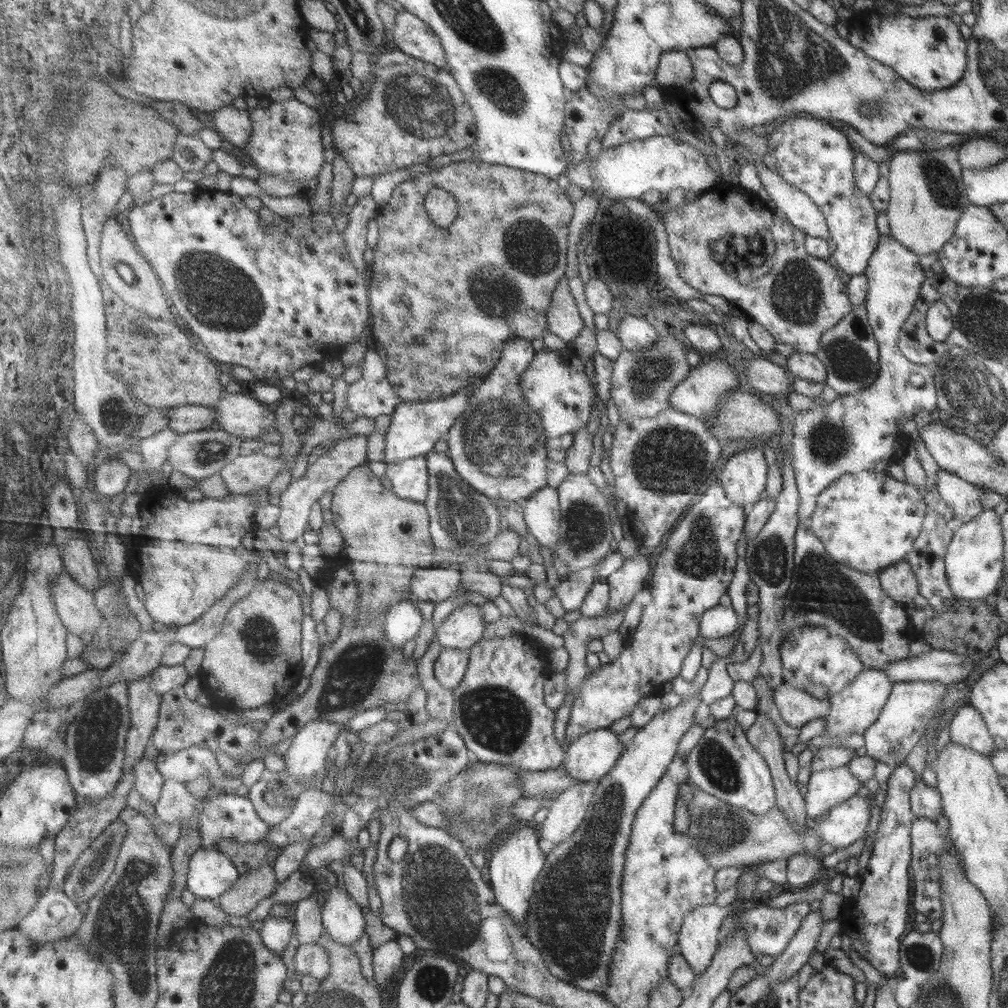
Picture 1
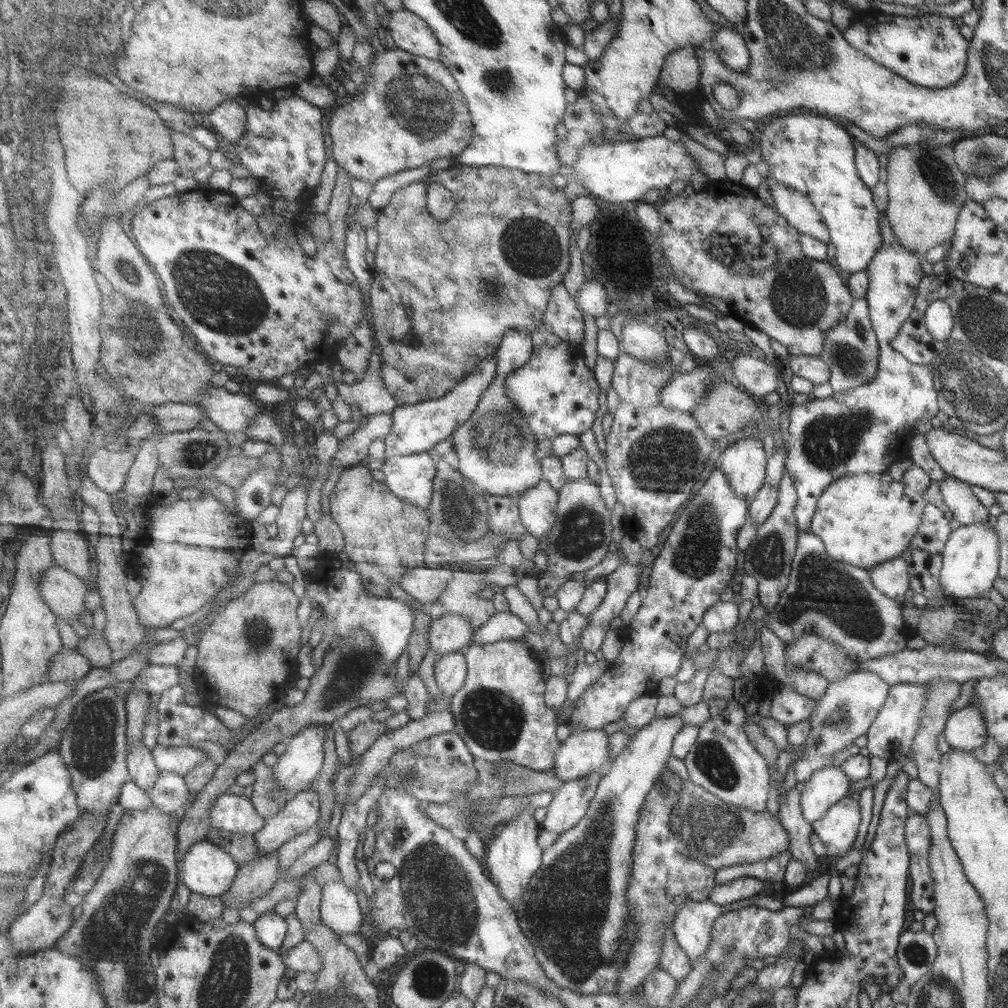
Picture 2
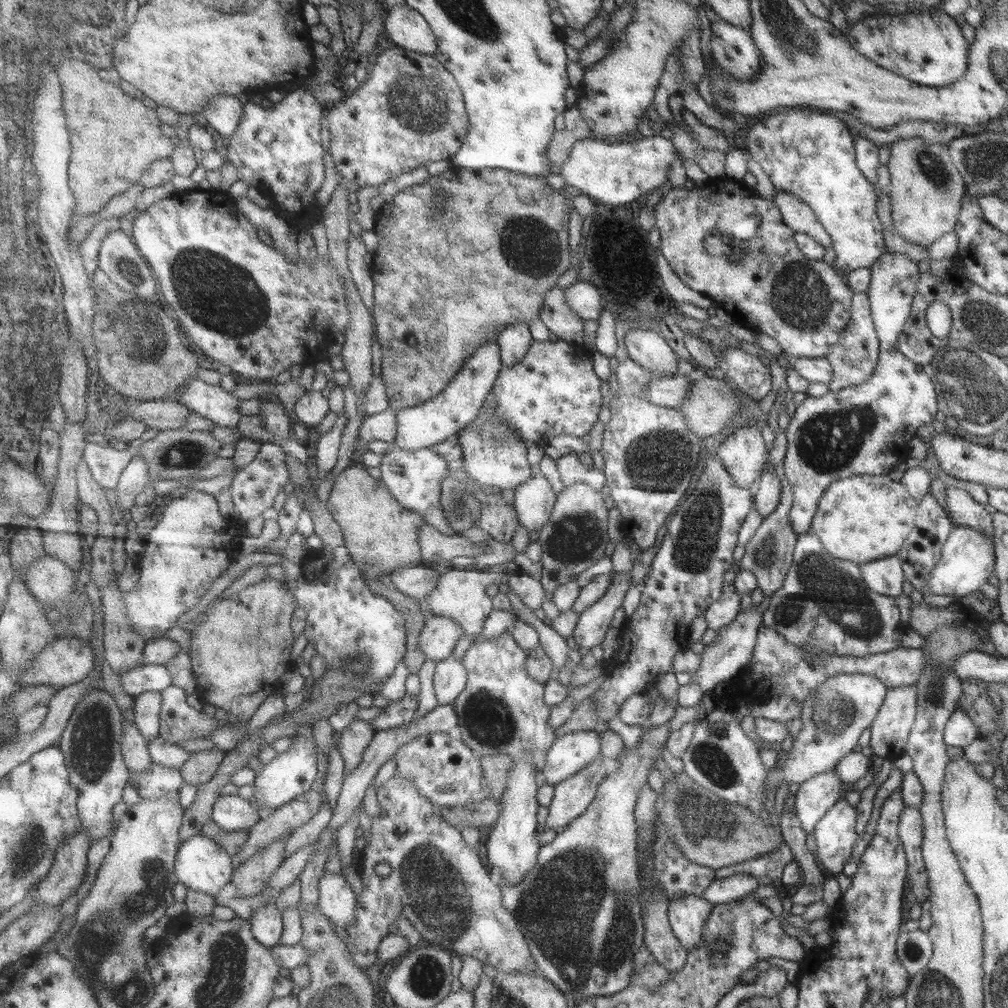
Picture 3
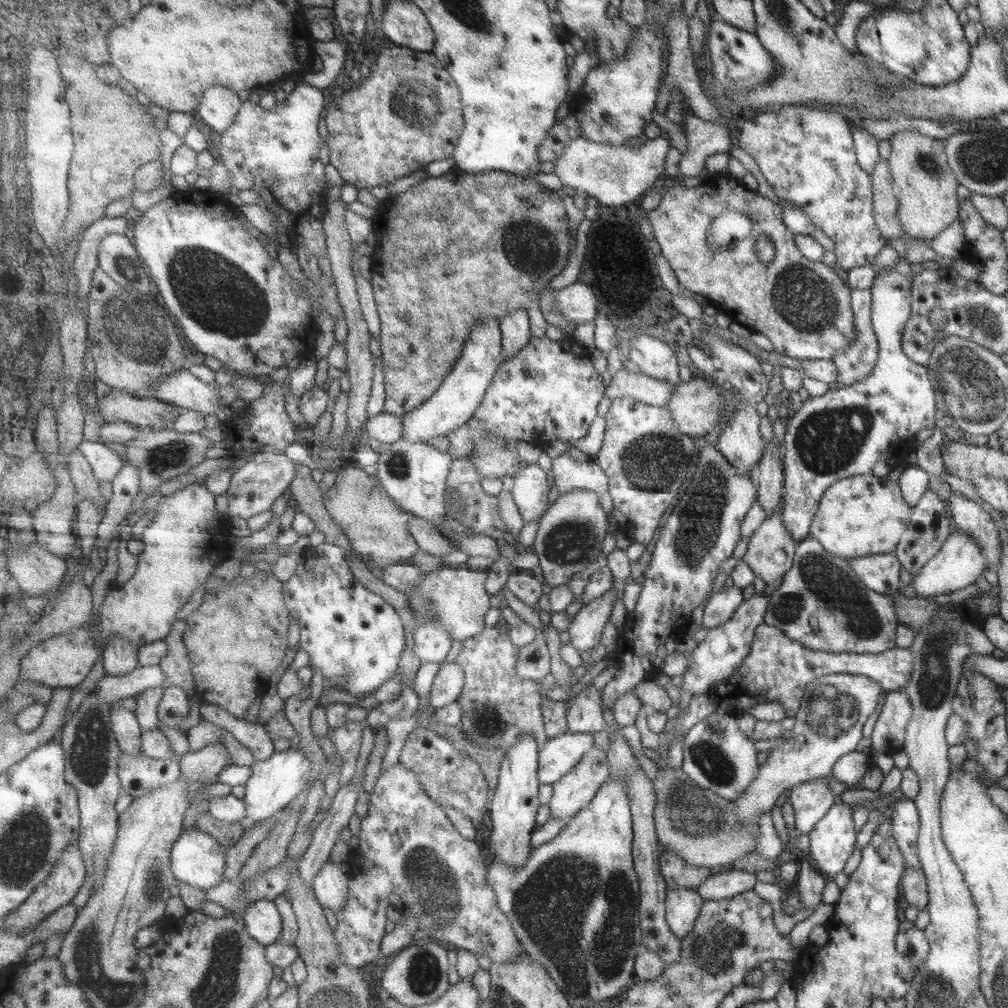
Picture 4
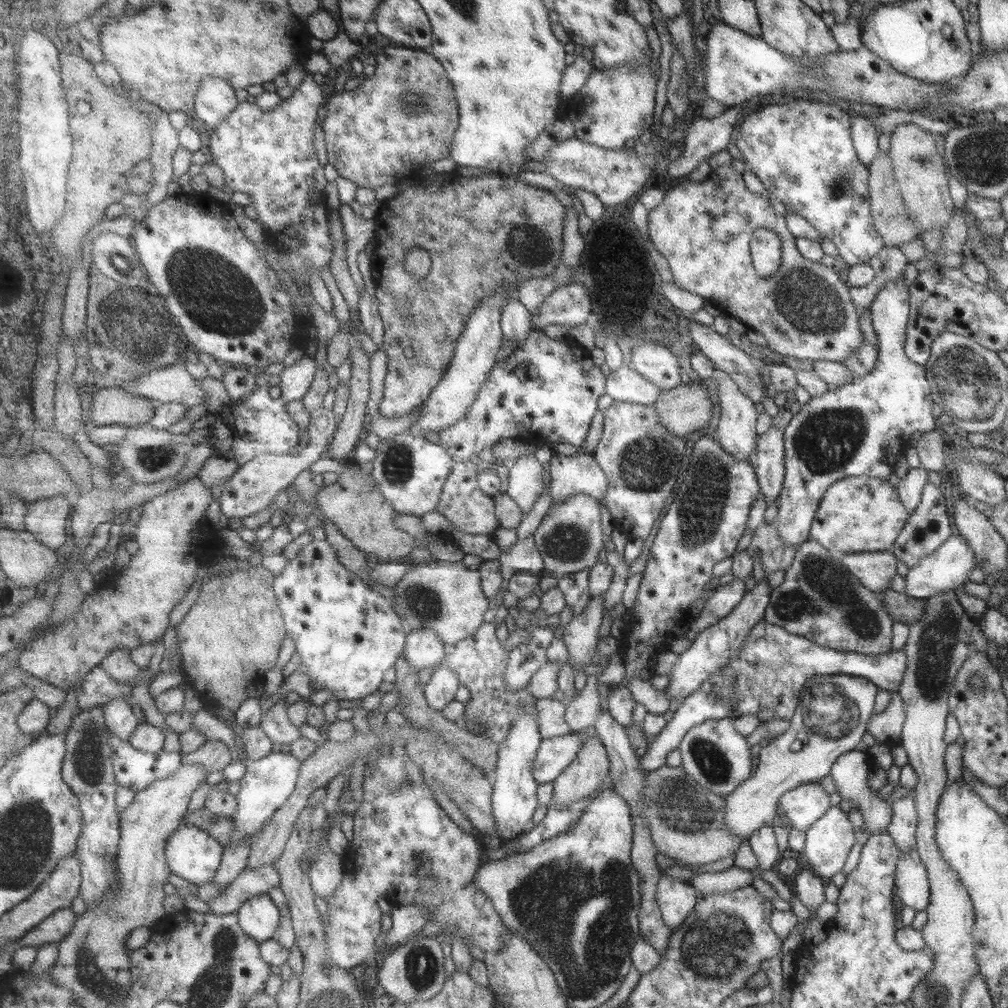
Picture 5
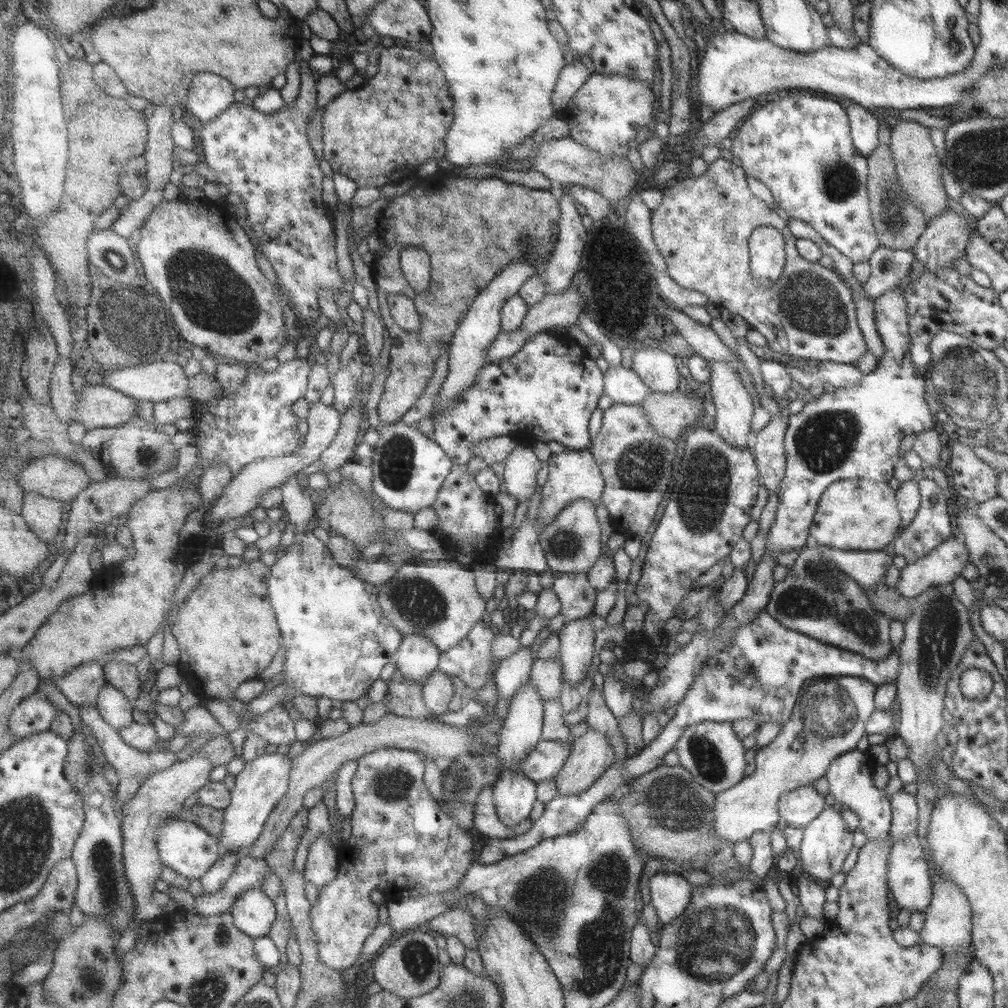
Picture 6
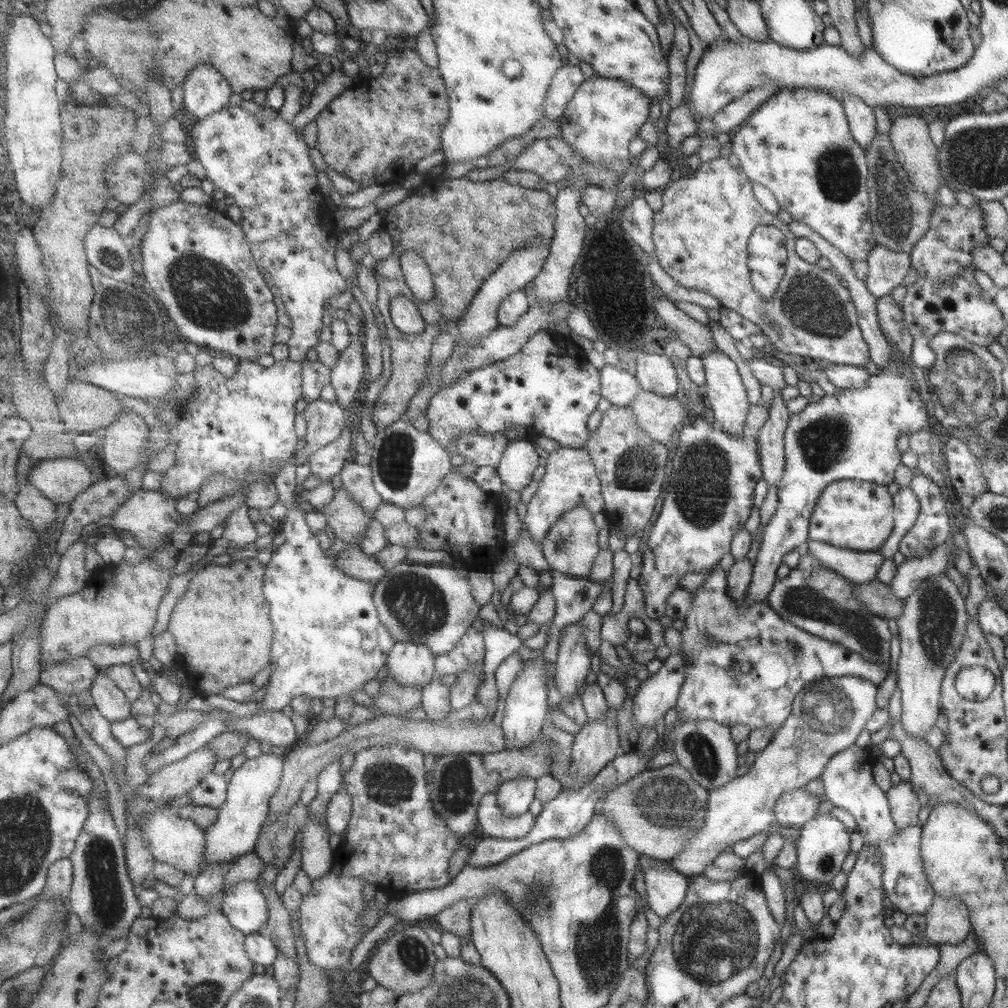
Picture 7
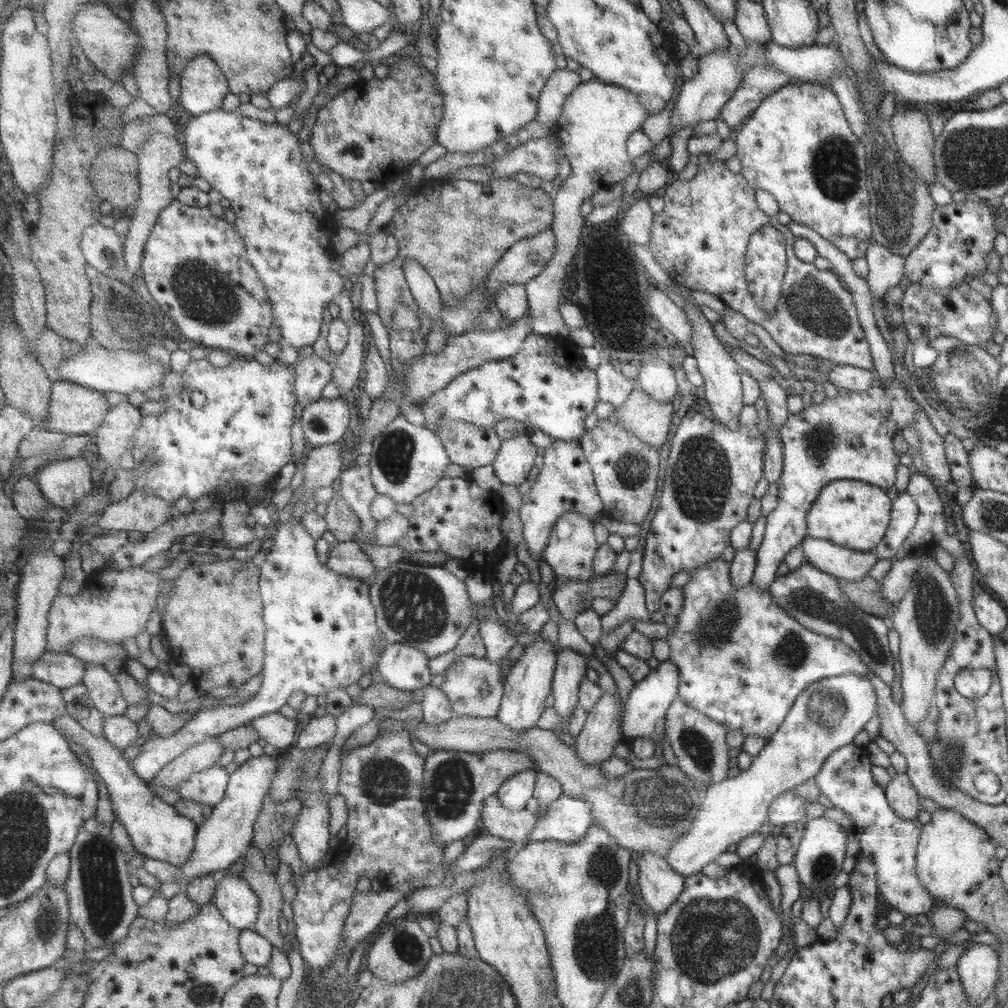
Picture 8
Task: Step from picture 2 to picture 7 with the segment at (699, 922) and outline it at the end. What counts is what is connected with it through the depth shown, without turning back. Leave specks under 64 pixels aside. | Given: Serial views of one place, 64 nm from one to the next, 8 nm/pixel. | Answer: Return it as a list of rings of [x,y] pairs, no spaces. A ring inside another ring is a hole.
[[[658,859],[644,873],[647,904],[659,918],[671,914],[685,898],[689,878],[666,865],[659,865]]]

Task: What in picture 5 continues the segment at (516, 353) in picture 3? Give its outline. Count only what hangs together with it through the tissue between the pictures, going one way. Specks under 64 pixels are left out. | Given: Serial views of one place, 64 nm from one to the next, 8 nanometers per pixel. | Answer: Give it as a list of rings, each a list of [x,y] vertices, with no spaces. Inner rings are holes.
[[[513,298],[504,305],[502,312],[502,329],[504,338],[516,346],[521,346],[532,333],[532,315],[527,306],[519,299]]]

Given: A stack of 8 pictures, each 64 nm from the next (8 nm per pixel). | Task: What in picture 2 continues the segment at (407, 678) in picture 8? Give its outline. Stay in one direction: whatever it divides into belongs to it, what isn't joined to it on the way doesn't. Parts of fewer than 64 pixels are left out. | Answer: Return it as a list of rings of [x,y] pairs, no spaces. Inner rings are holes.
[[[444,613],[441,618],[433,620],[428,639],[430,646],[440,656],[455,651],[466,651],[473,642],[475,631],[470,618],[460,614]]]

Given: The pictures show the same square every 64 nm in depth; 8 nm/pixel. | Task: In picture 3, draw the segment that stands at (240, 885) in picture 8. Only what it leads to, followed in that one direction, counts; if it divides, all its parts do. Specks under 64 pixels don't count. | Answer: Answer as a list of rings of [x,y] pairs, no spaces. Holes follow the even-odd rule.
[[[269,902],[251,913],[250,921],[255,938],[270,949],[281,944],[285,926],[283,926],[283,914],[281,914],[281,910],[277,909],[275,903]]]

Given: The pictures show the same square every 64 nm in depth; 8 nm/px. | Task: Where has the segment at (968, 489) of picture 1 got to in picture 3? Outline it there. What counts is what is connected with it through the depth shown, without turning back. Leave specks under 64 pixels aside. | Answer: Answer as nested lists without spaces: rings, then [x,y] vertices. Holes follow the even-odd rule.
[[[953,486],[945,490],[945,503],[954,526],[977,530],[985,534],[987,540],[991,540],[993,544],[992,518],[984,510],[983,505],[977,504],[965,490]]]

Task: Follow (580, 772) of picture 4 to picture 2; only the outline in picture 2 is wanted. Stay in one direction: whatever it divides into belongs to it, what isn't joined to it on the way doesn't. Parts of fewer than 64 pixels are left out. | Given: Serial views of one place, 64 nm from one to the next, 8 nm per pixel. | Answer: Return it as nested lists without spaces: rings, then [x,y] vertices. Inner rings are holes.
[[[595,770],[586,777],[567,781],[554,794],[554,800],[548,806],[546,821],[541,826],[558,837],[575,828],[586,817],[590,800],[601,778],[601,772]]]

